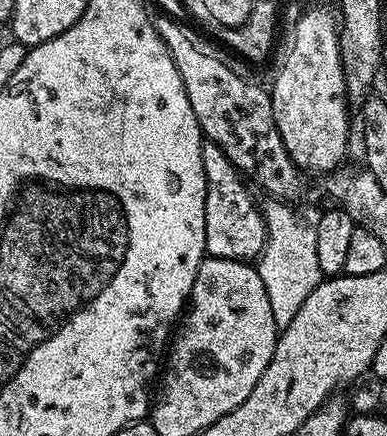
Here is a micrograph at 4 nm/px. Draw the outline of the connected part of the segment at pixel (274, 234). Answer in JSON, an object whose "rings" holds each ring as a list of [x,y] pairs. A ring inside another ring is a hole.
{"rings":[[[269,199],[266,202],[266,205],[263,205],[266,241],[255,268],[266,288],[277,328],[283,330],[287,323],[291,323],[291,319],[295,319],[299,307],[303,307],[307,295],[315,291],[315,287],[323,279],[323,274],[315,252],[313,225],[297,217],[296,211],[293,210],[296,208],[292,204],[276,199]]]}

